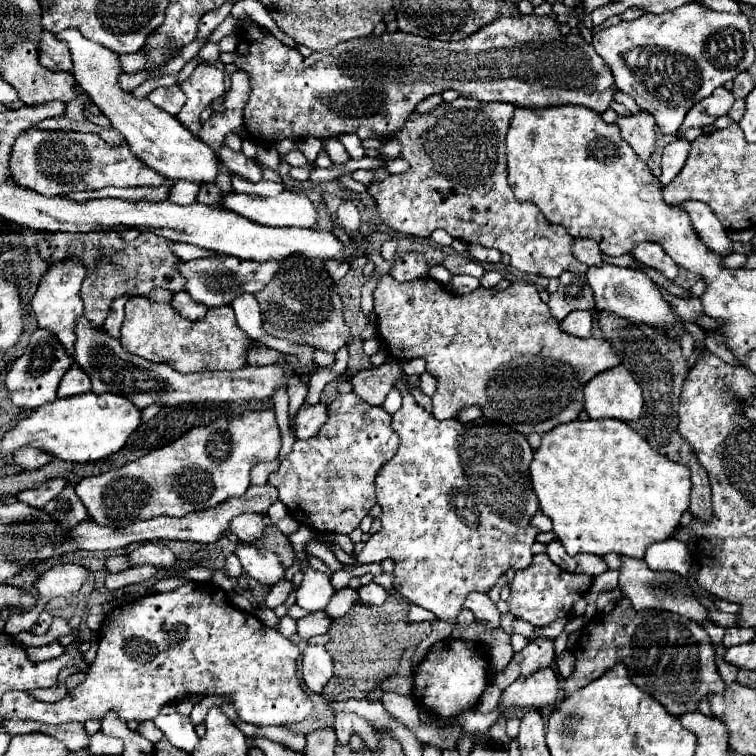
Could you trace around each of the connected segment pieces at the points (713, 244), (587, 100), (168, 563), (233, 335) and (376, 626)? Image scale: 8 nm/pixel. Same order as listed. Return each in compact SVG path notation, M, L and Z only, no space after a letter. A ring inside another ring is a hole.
M689 200L689 202L683 202L681 208L689 214L693 230L697 232L697 236L701 238L701 242L709 250L713 250L717 254L723 254L723 256L731 252L733 242L727 238L725 228L717 220L717 216L713 216L713 212L711 212L711 208L707 204Z
M529 14L521 18L501 18L461 42L429 40L401 30L383 32L381 36L369 34L365 38L341 42L331 50L313 52L309 58L303 58L297 50L283 46L259 24L237 30L237 40L239 44L235 48L233 64L237 70L247 72L251 82L251 94L243 108L243 126L251 140L259 142L259 138L263 138L269 144L277 144L285 138L295 142L307 136L331 138L343 132L357 134L361 140L381 140L397 132L397 128L405 124L409 112L413 112L423 98L445 92L447 88L455 88L461 96L483 102L509 102L525 108L581 104L599 114L611 106L615 92L611 68L593 50L593 46L585 42L581 34L563 34L557 20L551 16Z
M147 542L147 544L139 544L131 552L131 562L135 566L141 566L141 564L159 564L165 570L171 570L175 566L175 556L173 556L173 552L165 544Z
M133 296L127 300L119 340L131 354L151 362L165 362L177 372L237 370L245 364L249 344L249 336L237 326L231 306L211 308L205 318L189 322L179 316L171 304L151 304L143 296Z
M389 596L389 600L383 606L357 606L349 612L349 616L333 620L331 624L331 640L325 644L325 648L329 648L331 656L333 656L333 664L335 664L335 674L329 680L329 684L325 686L323 694L331 700L361 700L367 698L367 694L385 678L393 676L399 668L399 658L405 652L405 648L409 648L411 644L419 644L423 638L427 638L427 634L431 632L431 624L429 622L411 622L409 618L409 602L401 600L397 596Z

